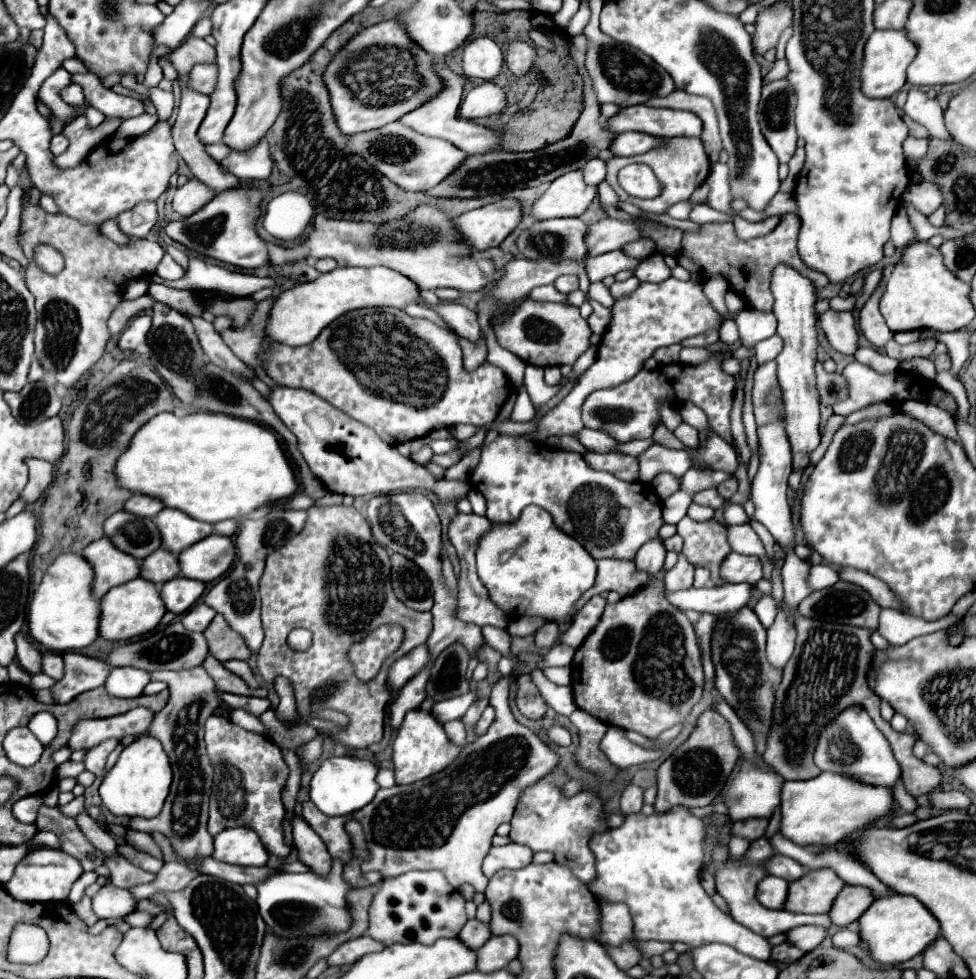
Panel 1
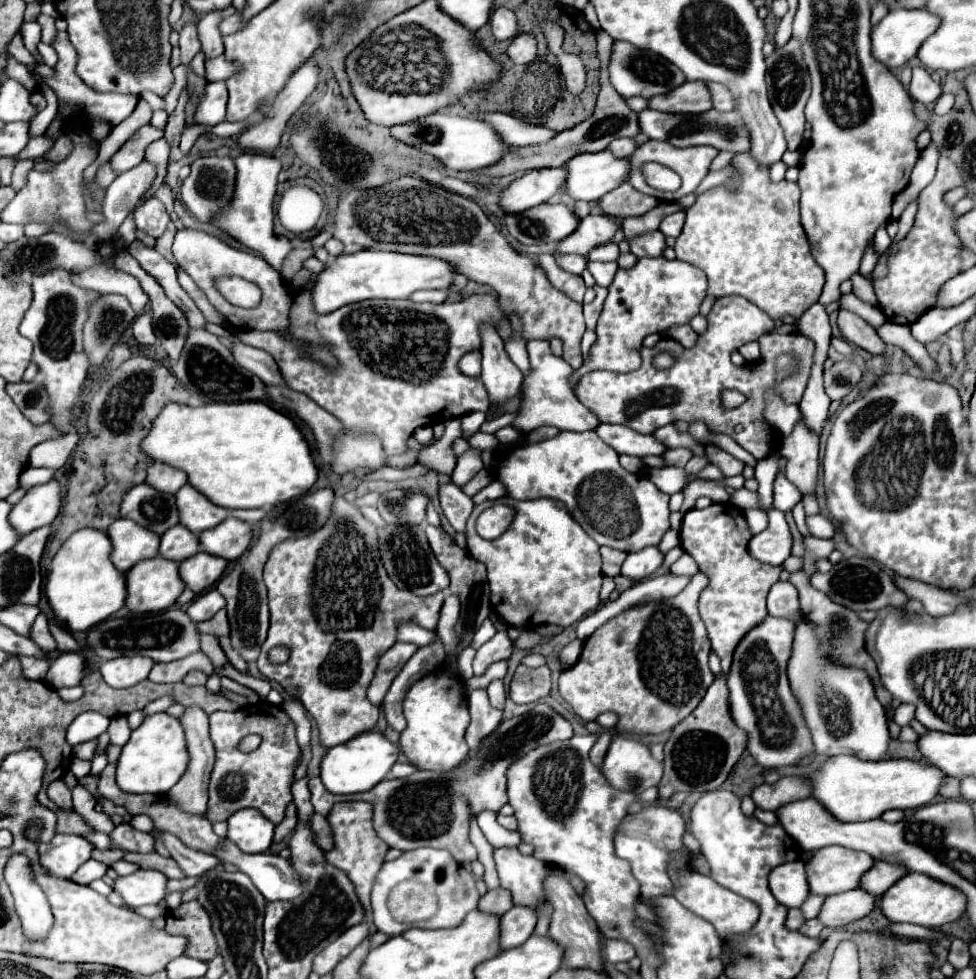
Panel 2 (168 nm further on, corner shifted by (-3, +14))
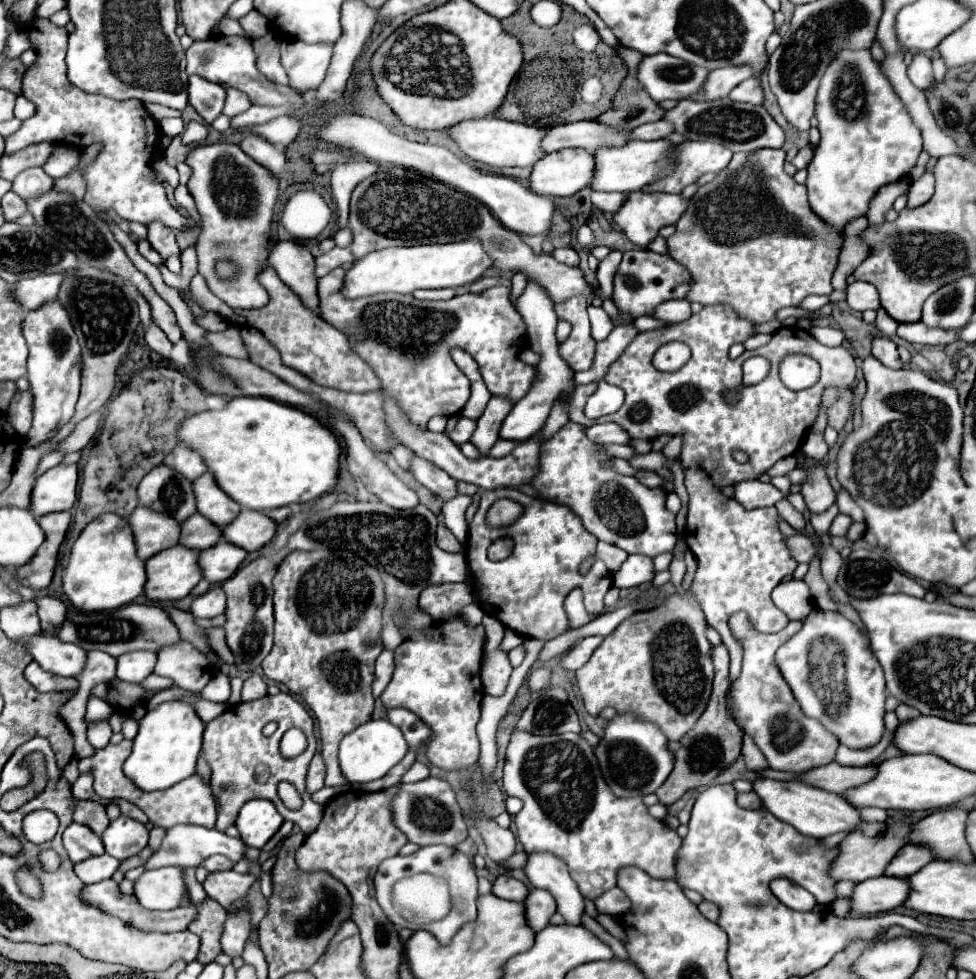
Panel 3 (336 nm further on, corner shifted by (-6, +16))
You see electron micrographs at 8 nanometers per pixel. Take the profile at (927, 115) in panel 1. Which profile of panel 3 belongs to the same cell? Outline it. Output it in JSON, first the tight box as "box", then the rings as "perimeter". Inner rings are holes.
{"box":[908,54,934,92],"perimeter":[[[914,54],[912,62],[908,64],[908,78],[912,80],[914,86],[918,86],[926,92],[926,88],[930,88],[930,84],[934,84],[930,58],[924,54]]]}

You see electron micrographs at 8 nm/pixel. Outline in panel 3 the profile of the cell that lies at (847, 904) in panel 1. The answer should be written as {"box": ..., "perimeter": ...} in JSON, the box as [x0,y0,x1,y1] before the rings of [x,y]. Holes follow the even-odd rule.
{"box":[886,844,934,876],"perimeter":[[[906,844],[894,860],[888,864],[886,874],[898,874],[898,876],[912,876],[920,868],[924,868],[930,860],[934,860],[934,854],[930,846],[926,844]]]}

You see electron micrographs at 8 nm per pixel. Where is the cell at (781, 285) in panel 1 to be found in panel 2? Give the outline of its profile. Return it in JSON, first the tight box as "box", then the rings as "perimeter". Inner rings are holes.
{"box":[779,416,819,494],"perimeter":[[[801,416],[795,430],[783,438],[779,454],[787,458],[785,474],[801,490],[801,494],[815,494],[819,472],[819,434],[811,432]]]}

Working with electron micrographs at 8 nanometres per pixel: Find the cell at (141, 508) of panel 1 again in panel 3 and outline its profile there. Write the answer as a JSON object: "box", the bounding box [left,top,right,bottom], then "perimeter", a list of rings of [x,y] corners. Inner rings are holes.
{"box":[164,444,208,480],"perimeter":[[[178,444],[174,448],[174,452],[170,452],[164,458],[164,464],[168,464],[170,468],[178,468],[178,472],[182,472],[188,480],[196,480],[198,476],[202,476],[208,470],[204,460],[200,458],[200,454],[192,448],[188,448],[186,444]]]}

